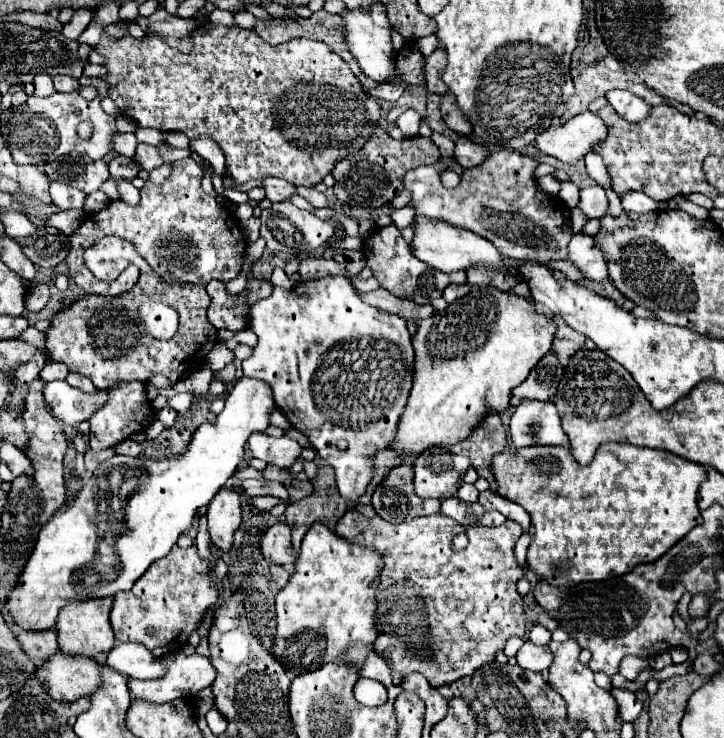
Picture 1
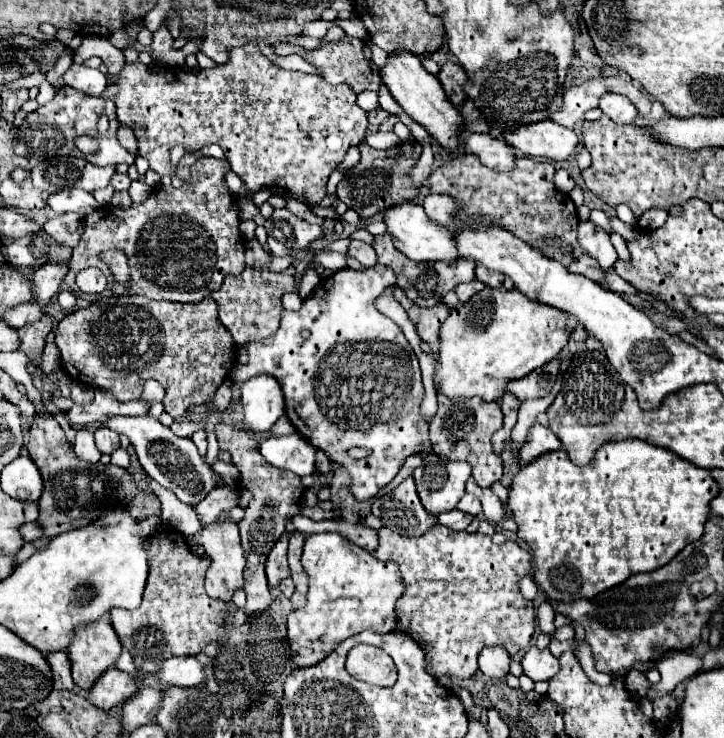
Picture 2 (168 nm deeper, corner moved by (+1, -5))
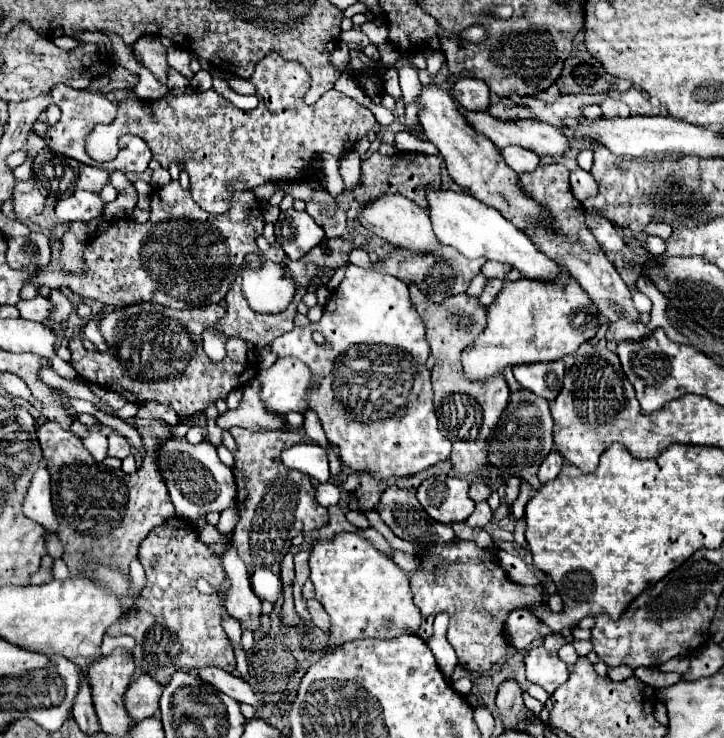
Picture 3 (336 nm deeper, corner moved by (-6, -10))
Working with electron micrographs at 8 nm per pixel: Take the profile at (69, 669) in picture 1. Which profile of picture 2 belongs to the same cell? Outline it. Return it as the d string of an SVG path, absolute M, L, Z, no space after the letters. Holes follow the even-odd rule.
M113 667L105 671L103 677L91 687L89 701L103 711L111 711L123 705L125 701L133 699L137 691L139 691L139 679L129 679L129 675Z

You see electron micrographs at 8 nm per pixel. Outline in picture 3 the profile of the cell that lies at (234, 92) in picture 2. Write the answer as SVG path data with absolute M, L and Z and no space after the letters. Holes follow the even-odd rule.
M276 52L266 54L256 64L250 82L256 86L256 96L260 98L260 104L256 110L248 112L236 108L214 88L192 94L168 92L164 98L148 102L138 96L126 98L118 102L118 116L112 124L96 126L86 136L86 152L90 158L98 162L110 162L116 156L120 136L140 136L150 146L154 158L160 162L162 168L170 168L170 164L174 162L180 168L180 172L188 172L190 192L200 208L204 208L210 214L220 214L228 208L226 184L230 184L236 190L250 190L266 182L312 182L316 178L312 164L318 156L332 154L338 160L344 158L348 152L354 150L354 146L366 136L366 132L376 122L374 114L366 106L358 104L356 100L338 90L328 90L318 98L316 104L308 106L304 102L304 96L310 88L310 76L300 68L300 64L280 58L276 56Z

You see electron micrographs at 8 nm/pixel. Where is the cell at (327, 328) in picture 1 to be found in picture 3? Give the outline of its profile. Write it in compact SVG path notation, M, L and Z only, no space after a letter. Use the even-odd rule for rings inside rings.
M348 264L346 278L332 292L322 318L304 328L294 328L270 344L278 358L292 356L310 368L314 384L306 390L308 410L318 414L328 442L338 448L342 464L350 470L366 472L374 480L388 480L414 476L440 460L448 460L452 444L438 430L430 372L426 368L430 348L424 338L424 330L426 328L418 312L410 304L406 282L372 268L364 270ZM314 330L328 340L326 346L312 340Z

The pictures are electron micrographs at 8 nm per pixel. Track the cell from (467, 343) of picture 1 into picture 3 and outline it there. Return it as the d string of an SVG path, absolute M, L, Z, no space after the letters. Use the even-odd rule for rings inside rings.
M568 276L568 284L532 284L532 280L506 282L496 300L488 306L488 322L482 334L478 334L472 346L462 350L462 370L468 382L484 382L496 374L504 374L506 366L520 366L532 362L554 362L568 354L574 354L582 342L594 338L598 330L598 308L588 294Z

